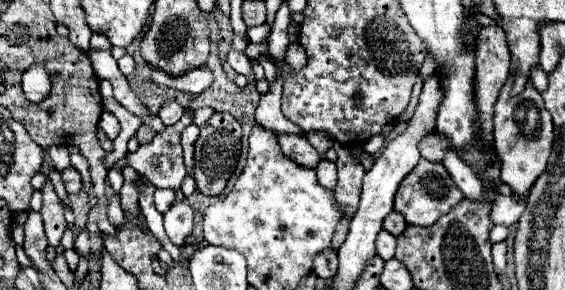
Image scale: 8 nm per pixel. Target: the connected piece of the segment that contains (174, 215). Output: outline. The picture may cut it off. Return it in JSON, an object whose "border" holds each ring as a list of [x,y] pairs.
{"border":[[[186,200],[176,202],[168,212],[164,212],[164,230],[172,244],[176,246],[186,244],[186,236],[190,236],[194,228],[192,218],[194,218],[194,212]]]}

